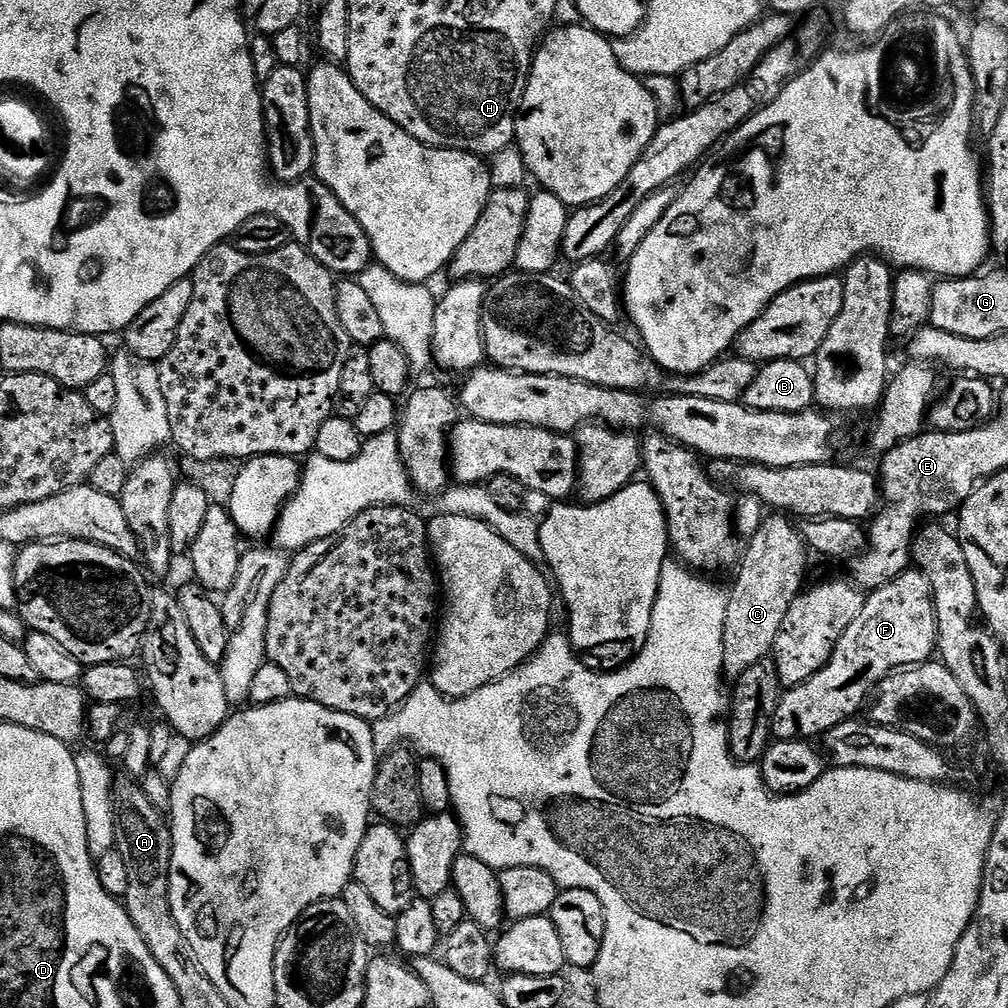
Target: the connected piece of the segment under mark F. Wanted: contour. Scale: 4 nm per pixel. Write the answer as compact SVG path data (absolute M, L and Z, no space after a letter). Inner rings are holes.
M919 570L903 572L886 586L875 589L865 599L862 614L854 618L854 622L842 634L830 662L814 674L806 682L787 689L778 702L778 710L774 714L772 735L776 740L812 740L823 737L834 726L844 720L851 720L857 715L860 707L869 703L876 687L892 672L901 668L911 668L918 664L929 663L937 651L936 638L939 635L936 621L936 603L930 586L930 578Z

